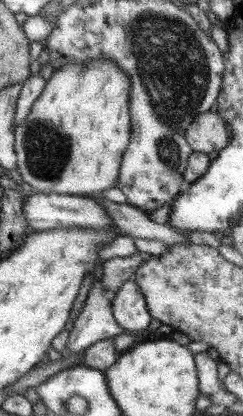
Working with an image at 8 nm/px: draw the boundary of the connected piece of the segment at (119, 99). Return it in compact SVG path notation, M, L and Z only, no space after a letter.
M96 60L55 71L30 117L17 130L19 173L39 193L96 197L121 185L122 160L132 138L130 80L120 64Z

